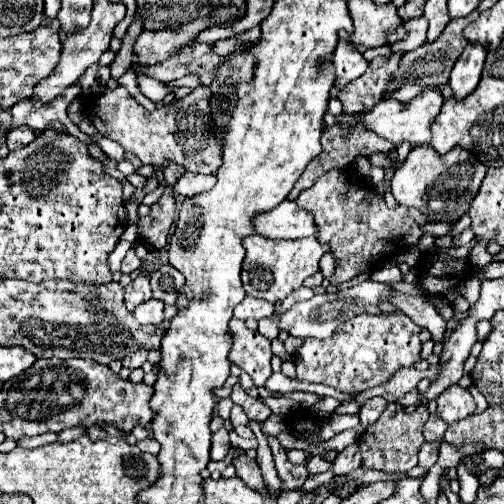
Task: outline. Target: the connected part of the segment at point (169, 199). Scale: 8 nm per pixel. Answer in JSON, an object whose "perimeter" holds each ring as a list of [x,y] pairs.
{"perimeter":[[[171,164],[165,176],[165,192],[159,198],[157,204],[151,206],[151,212],[145,218],[139,218],[138,239],[149,248],[161,250],[167,244],[167,236],[175,218],[175,196],[173,196],[173,184],[181,178],[185,170],[177,164]]]}

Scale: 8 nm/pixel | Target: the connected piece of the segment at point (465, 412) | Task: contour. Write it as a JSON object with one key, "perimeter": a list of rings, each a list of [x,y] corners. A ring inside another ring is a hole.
{"perimeter":[[[455,384],[439,394],[437,416],[443,418],[447,424],[459,422],[471,414],[475,414],[475,400],[471,398],[467,388],[461,388],[459,384]]]}

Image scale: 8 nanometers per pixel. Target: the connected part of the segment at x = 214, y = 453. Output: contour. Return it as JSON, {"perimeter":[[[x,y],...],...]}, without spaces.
{"perimeter":[[[225,428],[217,430],[213,434],[213,444],[211,444],[211,460],[223,460],[229,452],[229,432]]]}

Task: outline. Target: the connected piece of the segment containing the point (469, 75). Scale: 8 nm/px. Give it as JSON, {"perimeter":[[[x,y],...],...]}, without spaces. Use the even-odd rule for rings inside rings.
{"perimeter":[[[483,44],[465,46],[465,50],[459,56],[459,60],[455,62],[455,68],[451,70],[451,78],[449,78],[455,98],[461,100],[477,88],[485,56],[487,56],[487,48],[483,48]]]}

